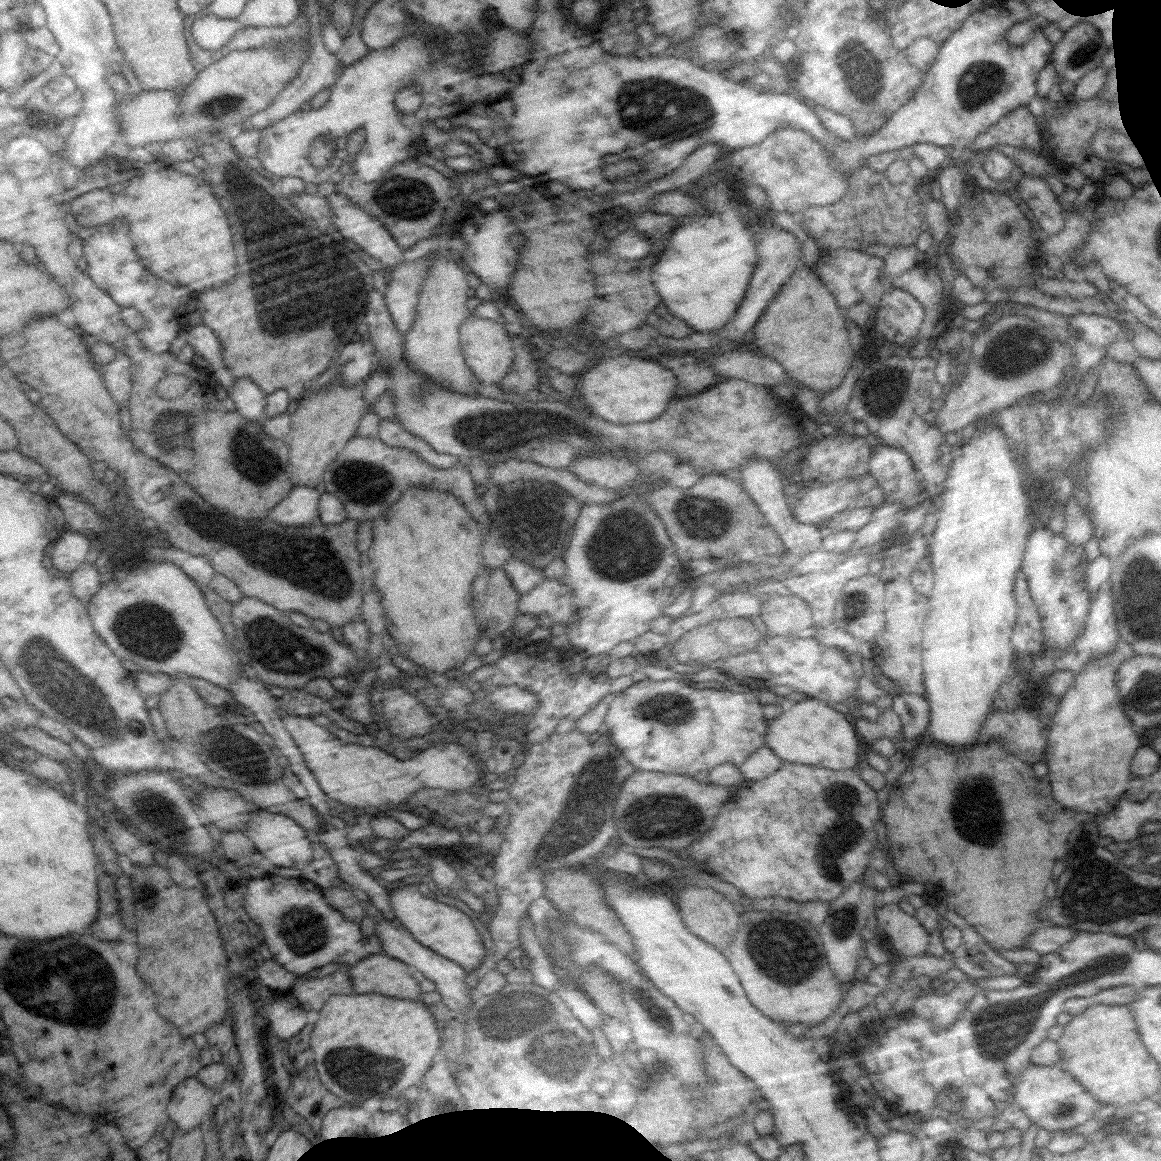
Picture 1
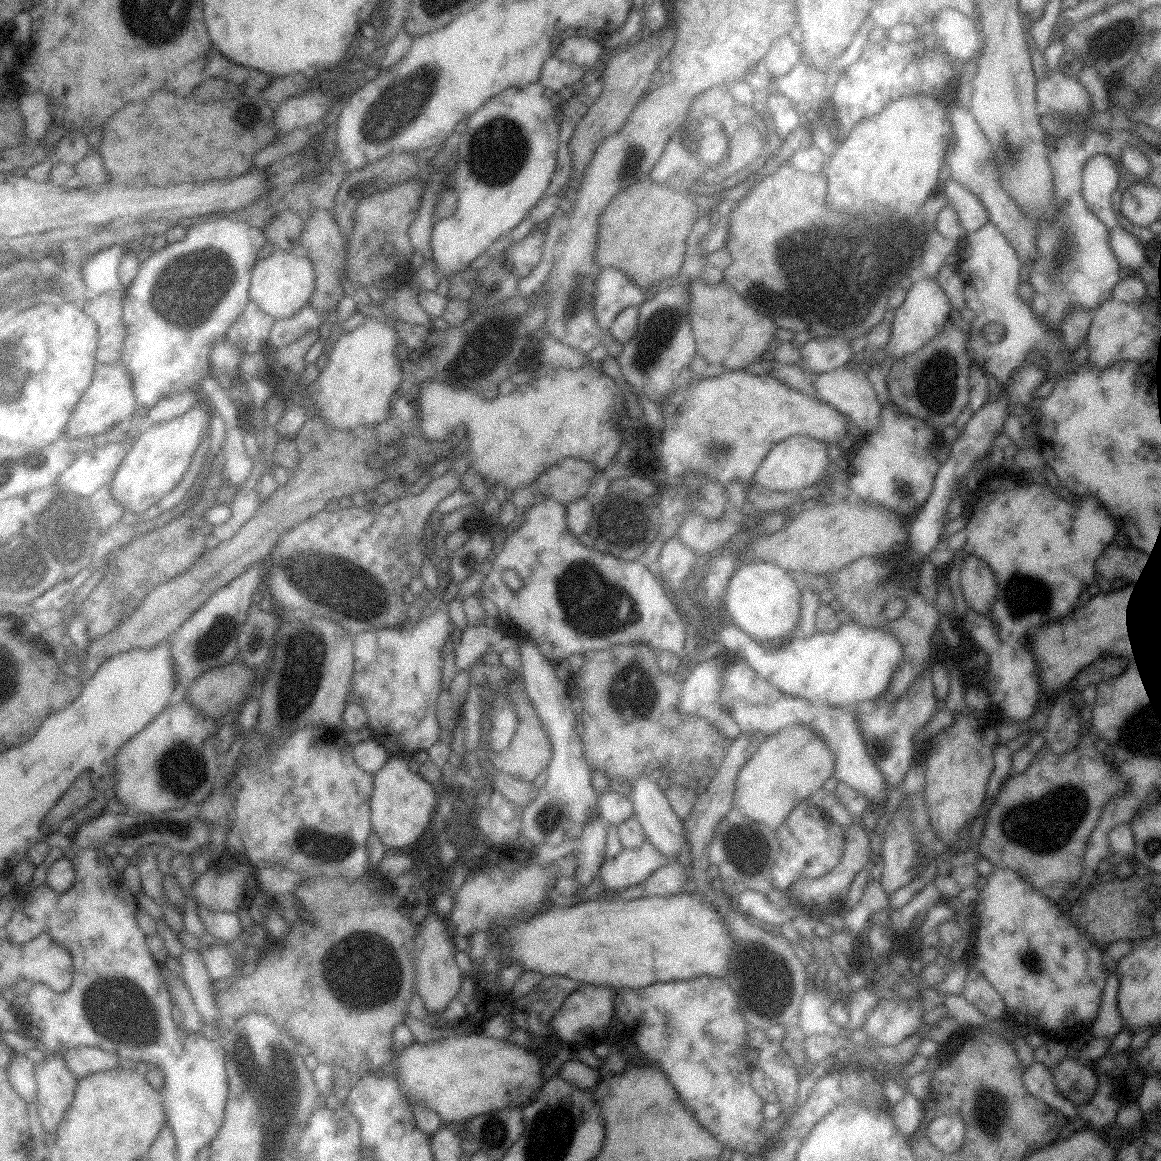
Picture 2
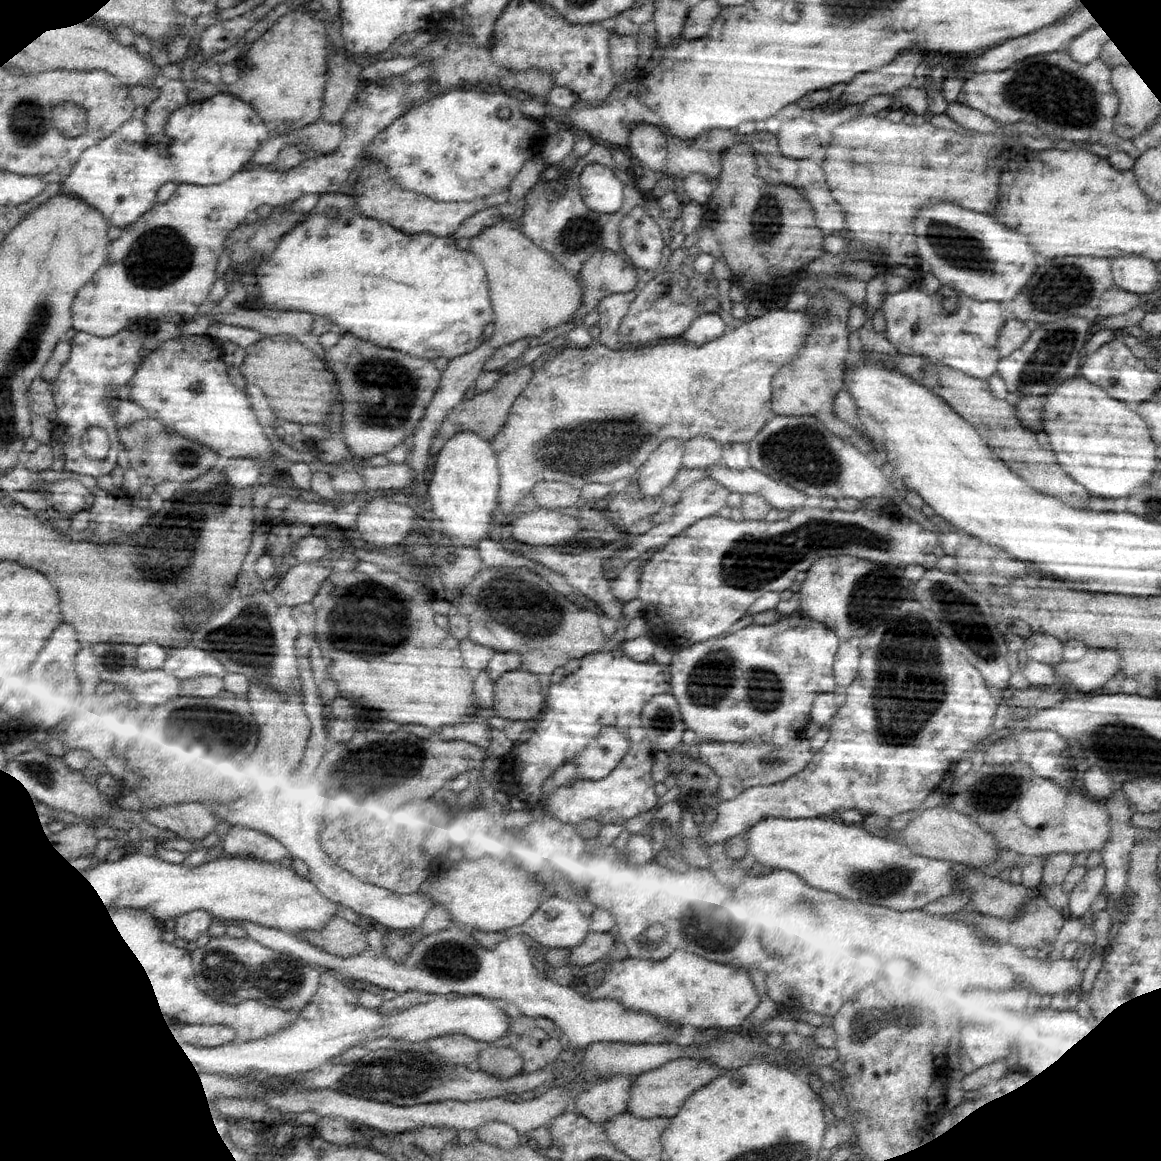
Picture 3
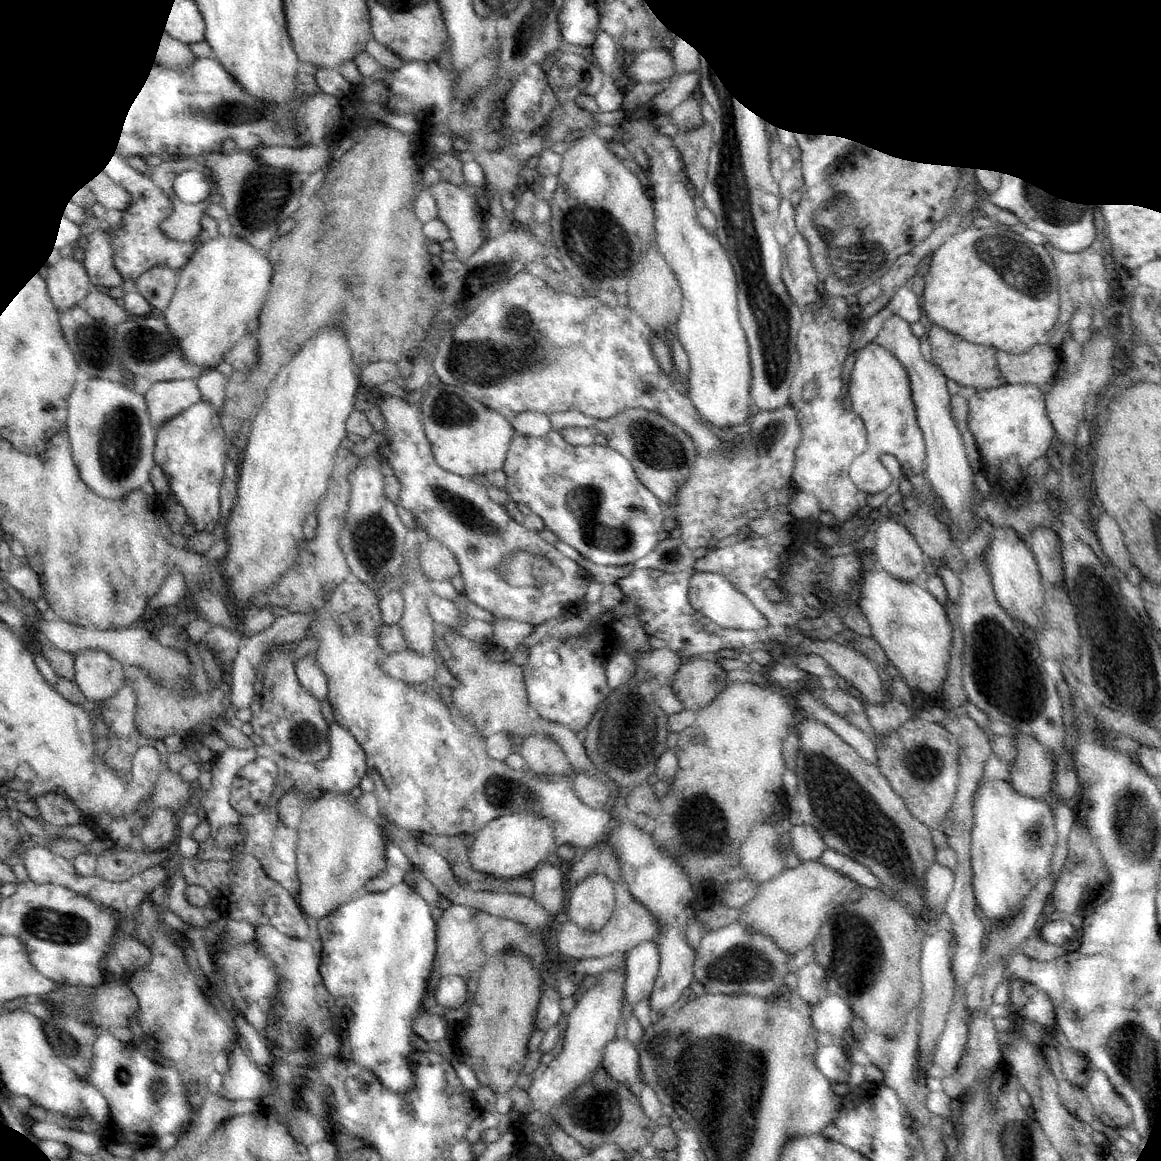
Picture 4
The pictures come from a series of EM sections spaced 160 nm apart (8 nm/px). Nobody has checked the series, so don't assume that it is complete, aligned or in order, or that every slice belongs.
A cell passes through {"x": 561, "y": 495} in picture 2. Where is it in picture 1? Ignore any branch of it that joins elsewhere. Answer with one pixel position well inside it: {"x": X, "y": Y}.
{"x": 496, "y": 603}

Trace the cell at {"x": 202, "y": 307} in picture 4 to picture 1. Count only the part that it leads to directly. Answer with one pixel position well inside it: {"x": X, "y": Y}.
{"x": 1090, "y": 749}

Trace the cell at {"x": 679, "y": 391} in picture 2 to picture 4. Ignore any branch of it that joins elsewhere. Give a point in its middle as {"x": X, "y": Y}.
{"x": 593, "y": 1020}

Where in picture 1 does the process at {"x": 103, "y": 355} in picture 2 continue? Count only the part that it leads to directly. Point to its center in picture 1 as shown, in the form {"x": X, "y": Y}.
{"x": 312, "y": 995}

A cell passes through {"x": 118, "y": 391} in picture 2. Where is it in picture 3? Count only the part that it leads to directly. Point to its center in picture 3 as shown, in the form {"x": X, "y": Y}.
{"x": 662, "y": 1092}

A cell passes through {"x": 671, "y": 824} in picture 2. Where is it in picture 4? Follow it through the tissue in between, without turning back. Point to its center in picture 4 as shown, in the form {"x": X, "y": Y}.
{"x": 410, "y": 667}

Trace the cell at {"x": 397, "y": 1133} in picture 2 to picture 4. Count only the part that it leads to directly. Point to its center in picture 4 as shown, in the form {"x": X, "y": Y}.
{"x": 139, "y": 244}

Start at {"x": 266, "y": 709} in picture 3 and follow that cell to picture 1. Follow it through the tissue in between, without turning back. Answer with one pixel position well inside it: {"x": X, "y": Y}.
{"x": 324, "y": 421}

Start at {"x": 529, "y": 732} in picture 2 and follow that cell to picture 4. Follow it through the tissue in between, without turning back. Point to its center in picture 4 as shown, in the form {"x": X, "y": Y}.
{"x": 437, "y": 561}

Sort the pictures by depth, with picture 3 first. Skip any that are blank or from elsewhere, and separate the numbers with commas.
3, 4, 1, 2

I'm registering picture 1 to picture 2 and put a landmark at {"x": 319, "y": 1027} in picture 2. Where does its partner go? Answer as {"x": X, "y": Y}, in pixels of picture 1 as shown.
{"x": 1032, "y": 852}

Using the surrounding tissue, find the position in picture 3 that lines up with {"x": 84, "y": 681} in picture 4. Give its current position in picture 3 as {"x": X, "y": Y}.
{"x": 807, "y": 118}

